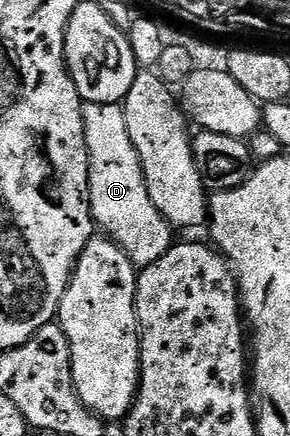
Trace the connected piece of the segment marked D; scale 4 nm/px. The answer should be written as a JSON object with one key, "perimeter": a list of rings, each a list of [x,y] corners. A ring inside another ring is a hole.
{"perimeter":[[[84,104],[83,122],[89,155],[91,220],[131,260],[132,265],[142,267],[157,263],[157,259],[172,247],[173,227],[149,199],[141,159],[133,147],[129,127],[125,127],[122,104]]]}

